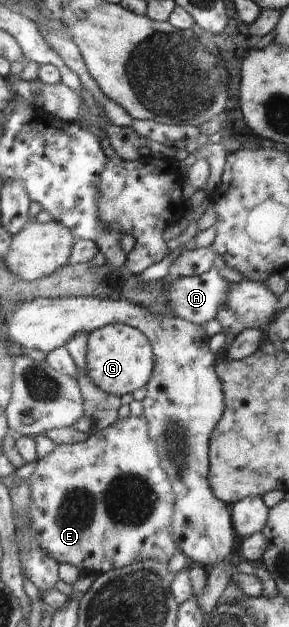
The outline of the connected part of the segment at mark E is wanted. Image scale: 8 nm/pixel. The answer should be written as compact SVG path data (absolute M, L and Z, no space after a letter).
M132 416L128 418L117 418L115 424L103 428L90 434L87 440L83 442L75 442L75 444L57 445L51 455L45 456L45 459L38 460L35 472L28 478L29 486L31 486L31 508L27 510L27 518L31 522L31 530L35 532L35 540L39 542L39 546L47 552L51 558L55 558L57 563L67 563L81 570L95 572L97 574L110 572L114 569L127 567L135 562L143 563L145 560L170 560L179 553L180 550L175 546L174 537L172 534L172 517L174 512L175 494L171 487L171 482L168 480L168 475L161 468L161 460L157 454L157 446L155 440L149 437L149 424L147 418L142 416Z

